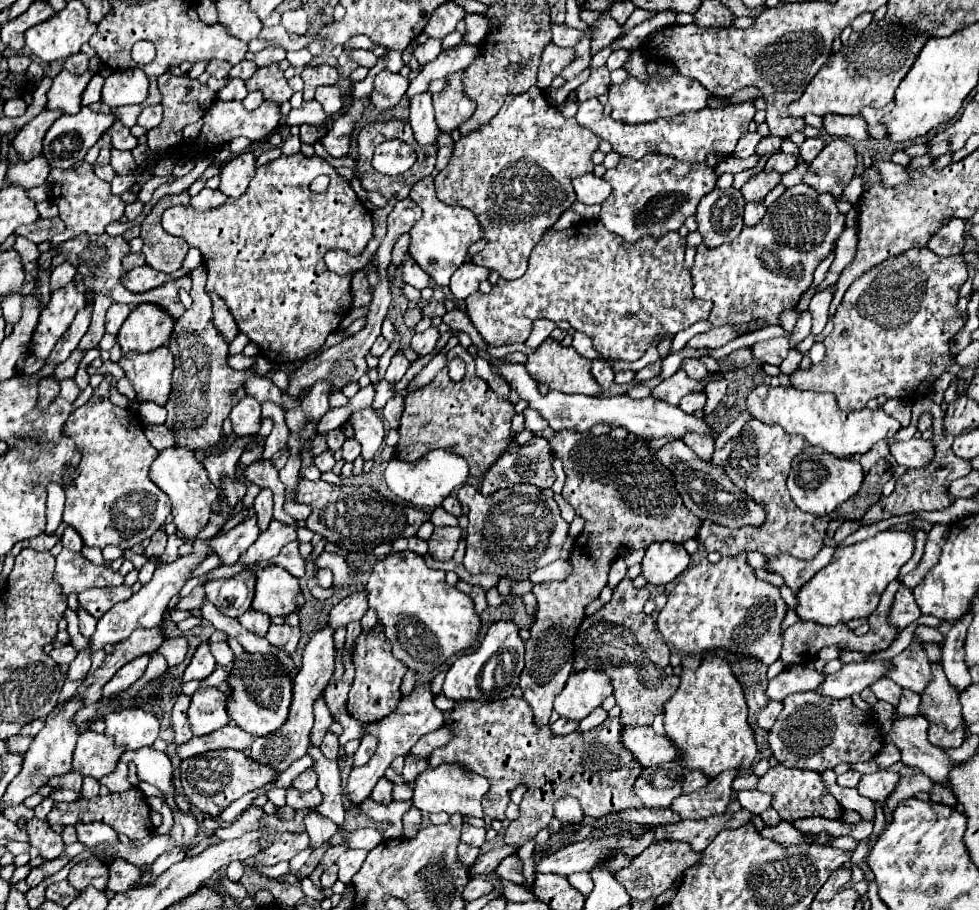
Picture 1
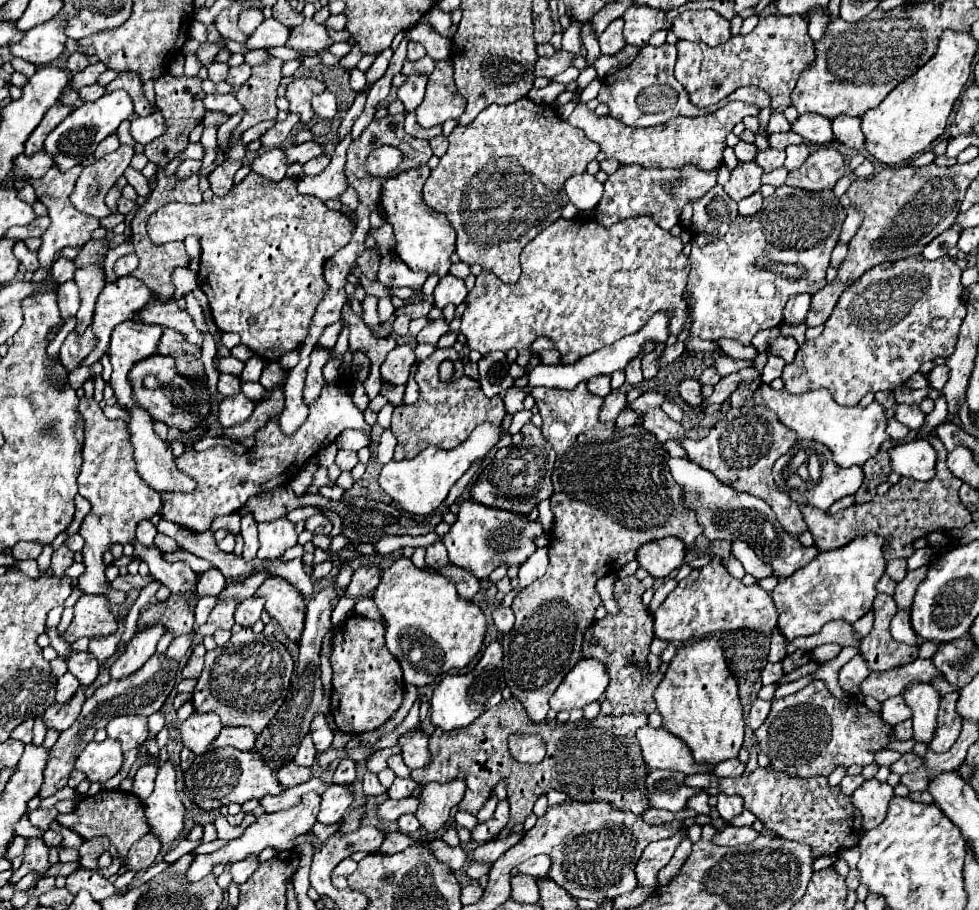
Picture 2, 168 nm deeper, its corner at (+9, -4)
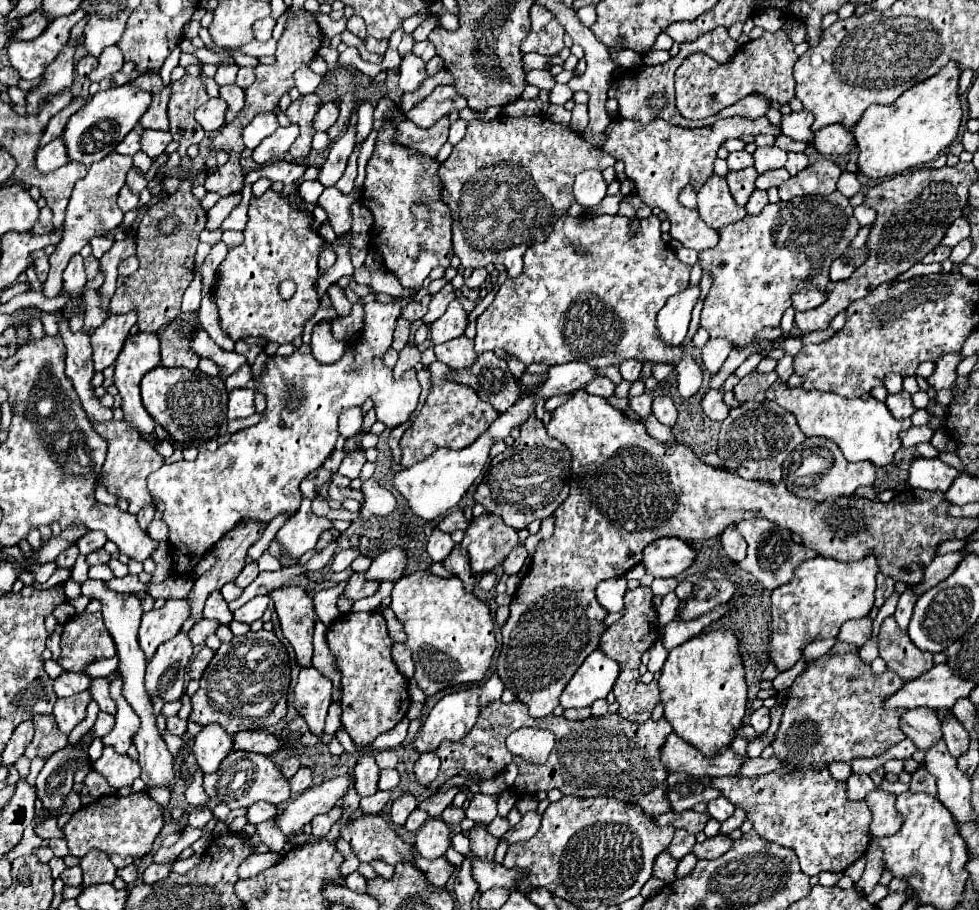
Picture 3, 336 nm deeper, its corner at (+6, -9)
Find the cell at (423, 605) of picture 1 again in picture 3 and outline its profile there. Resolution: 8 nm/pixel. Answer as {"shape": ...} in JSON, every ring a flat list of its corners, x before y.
{"shape":[[415,571,411,575,403,575,391,593,391,605,389,605,397,617,397,621,403,625,405,631,405,647,411,651,415,673,413,679,417,681,419,689,423,689,425,695,435,695,437,691,449,689,453,685,461,683,477,683,483,679,485,671,491,665,491,657,497,649,495,641,495,625,489,613,489,607,479,601,473,593,467,593,463,589,463,583,459,577,435,577,427,571]]}

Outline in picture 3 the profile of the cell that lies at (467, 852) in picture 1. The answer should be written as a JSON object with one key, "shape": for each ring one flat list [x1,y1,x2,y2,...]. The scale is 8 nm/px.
{"shape":[[413,847,413,857,417,857,417,867,425,871,427,881,433,883,435,887,445,887,445,883,455,873,455,867,451,867,445,857,439,857,439,859,433,859,433,861,425,861,425,857,421,857,415,851,415,847]]}

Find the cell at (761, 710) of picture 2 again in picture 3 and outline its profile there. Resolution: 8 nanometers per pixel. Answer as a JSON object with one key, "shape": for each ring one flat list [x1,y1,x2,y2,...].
{"shape":[[759,707,757,711,753,711,749,723,751,723,751,727,753,727,757,733,767,731,767,727,769,727,769,709,767,709,767,707]]}

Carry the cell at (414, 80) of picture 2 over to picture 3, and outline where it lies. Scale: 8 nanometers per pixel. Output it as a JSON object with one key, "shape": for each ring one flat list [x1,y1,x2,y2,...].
{"shape":[[407,53,401,59,401,75,399,75,399,87,405,93,413,93,421,87,421,83,427,79,427,71,425,71,425,63,413,55]]}

